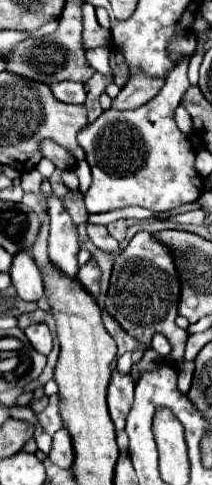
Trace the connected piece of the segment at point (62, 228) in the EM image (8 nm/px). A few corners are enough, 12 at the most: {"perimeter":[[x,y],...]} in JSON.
{"perimeter":[[50,184],[50,262],[78,274],[78,232]]}

